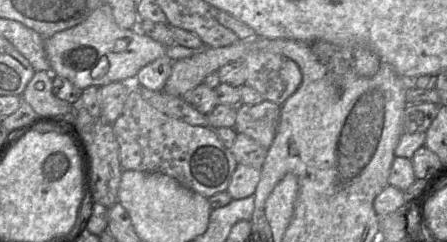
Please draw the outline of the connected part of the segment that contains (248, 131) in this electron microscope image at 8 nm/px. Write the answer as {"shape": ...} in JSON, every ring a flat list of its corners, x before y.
{"shape":[[263,101,256,105,239,104,236,108,234,130,268,149,277,131,281,105]]}

